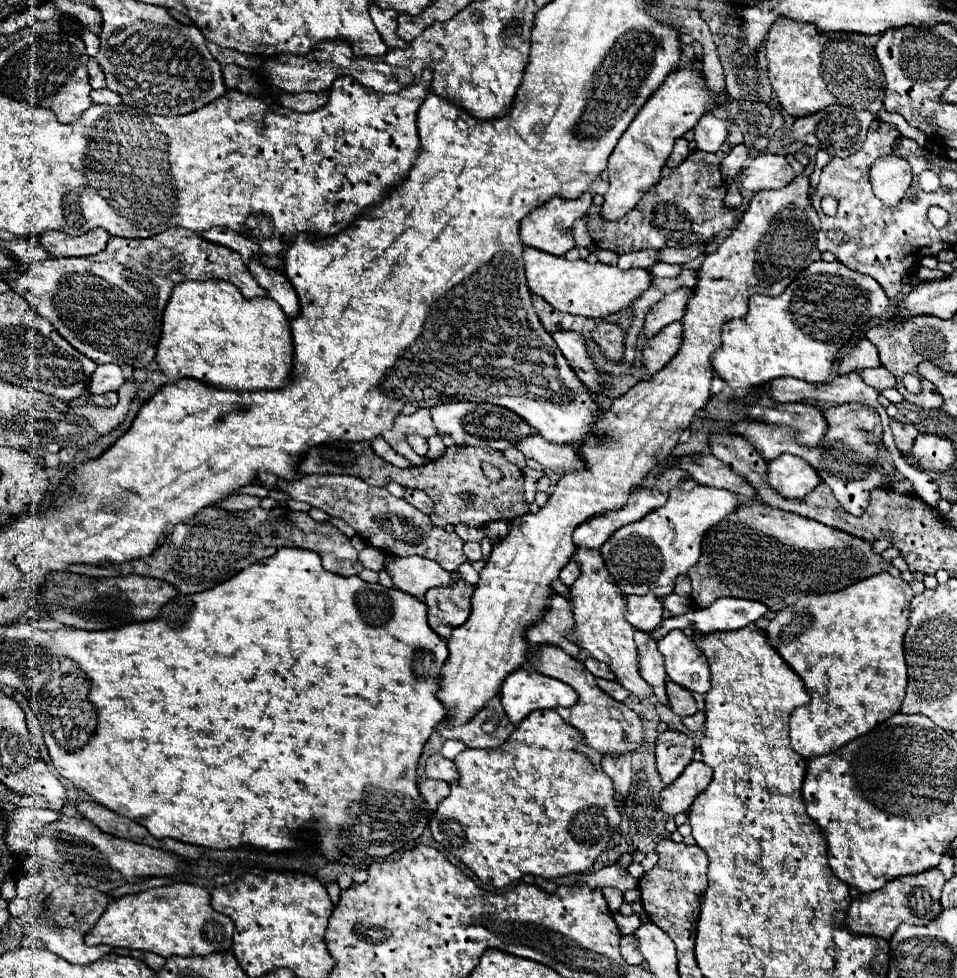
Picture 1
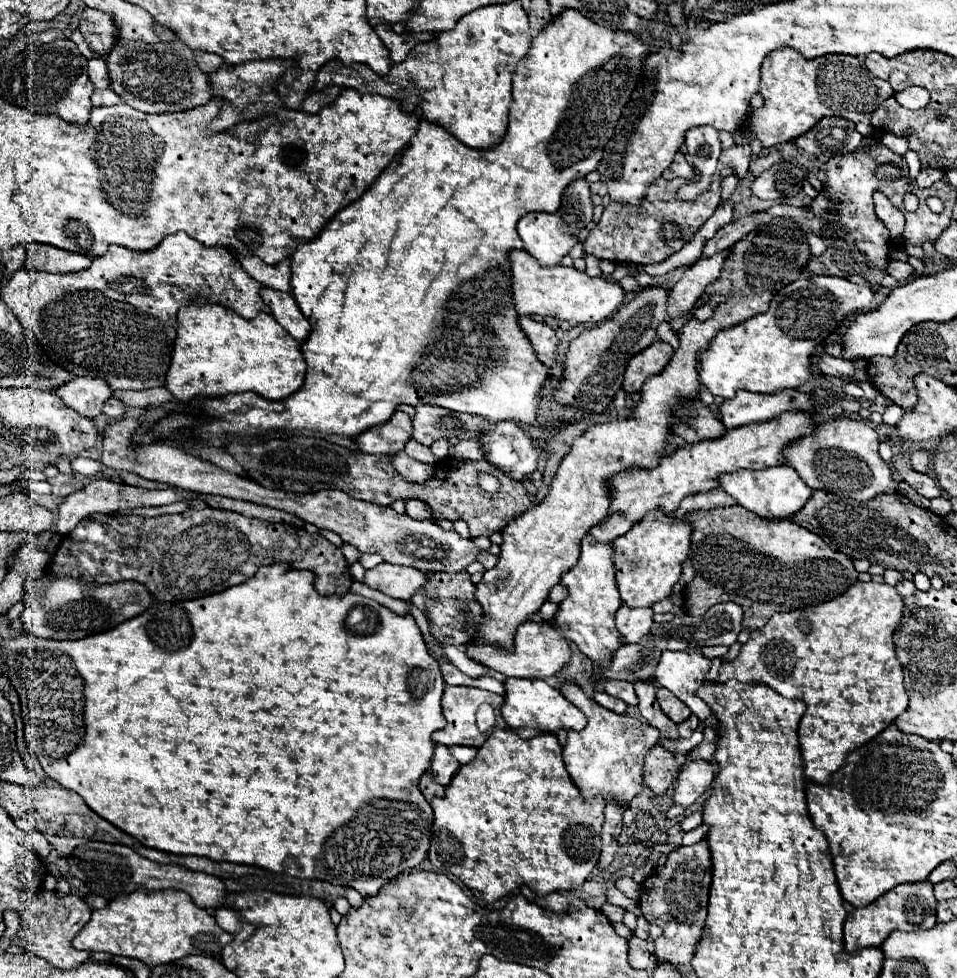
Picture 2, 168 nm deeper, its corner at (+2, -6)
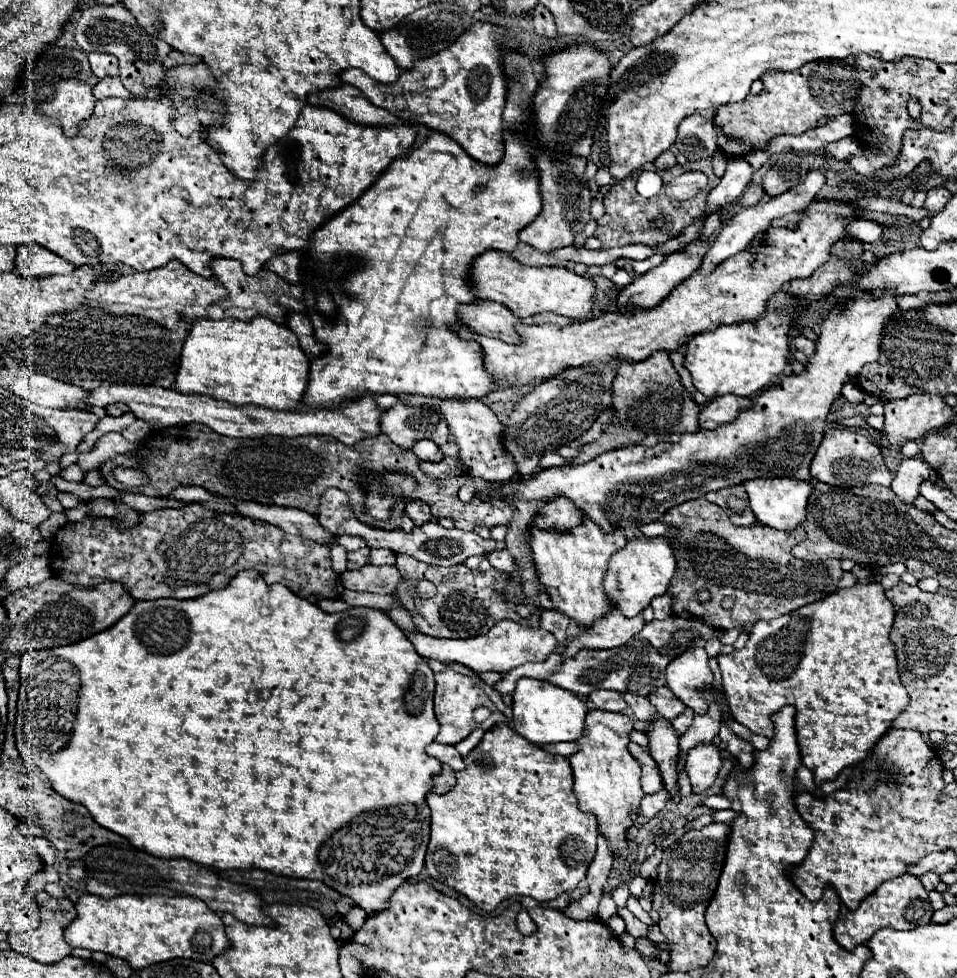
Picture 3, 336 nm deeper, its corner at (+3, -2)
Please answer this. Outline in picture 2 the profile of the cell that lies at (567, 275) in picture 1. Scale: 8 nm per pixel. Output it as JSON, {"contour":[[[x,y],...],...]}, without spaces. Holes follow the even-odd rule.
{"contour":[[[510,250],[510,266],[512,266],[512,294],[514,306],[518,314],[524,316],[552,316],[572,324],[594,326],[614,316],[614,310],[624,302],[624,290],[616,282],[608,282],[604,278],[590,278],[586,272],[578,272],[576,268],[566,266],[540,266],[530,254],[524,250]]]}

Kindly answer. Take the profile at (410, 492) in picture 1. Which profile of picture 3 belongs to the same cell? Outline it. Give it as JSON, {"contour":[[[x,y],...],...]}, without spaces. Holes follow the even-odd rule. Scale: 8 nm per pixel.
{"contour":[[[411,500],[411,502],[407,502],[405,512],[409,514],[409,518],[411,518],[417,526],[419,526],[419,524],[425,524],[425,522],[431,520],[429,506],[427,506],[423,500]]]}

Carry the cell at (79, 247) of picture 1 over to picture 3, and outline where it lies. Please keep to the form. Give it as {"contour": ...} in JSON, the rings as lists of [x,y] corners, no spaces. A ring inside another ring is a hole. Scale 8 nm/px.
{"contour":[[[23,244],[17,246],[17,258],[15,268],[19,274],[27,278],[45,278],[55,274],[71,274],[75,268],[71,262],[65,262],[65,258],[53,254],[51,250],[45,250],[37,244]]]}

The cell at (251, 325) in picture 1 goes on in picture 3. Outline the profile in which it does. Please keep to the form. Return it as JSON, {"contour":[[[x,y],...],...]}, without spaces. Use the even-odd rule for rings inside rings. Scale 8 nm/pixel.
{"contour":[[[257,316],[251,322],[239,320],[197,320],[181,350],[181,364],[175,380],[175,390],[183,394],[205,394],[215,400],[225,400],[237,406],[257,404],[263,408],[297,410],[309,378],[309,356],[299,350],[299,340],[293,330],[273,322],[267,316]]]}

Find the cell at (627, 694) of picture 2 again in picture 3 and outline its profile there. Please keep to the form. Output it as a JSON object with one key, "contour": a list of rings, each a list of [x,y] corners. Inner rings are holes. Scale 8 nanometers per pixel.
{"contour":[[[621,694],[621,696],[623,696],[623,700],[633,708],[635,716],[637,716],[639,720],[643,720],[643,722],[647,722],[647,720],[651,718],[651,714],[655,712],[655,708],[651,706],[651,702],[649,702],[647,698],[641,698],[641,696],[637,696],[637,694]]]}

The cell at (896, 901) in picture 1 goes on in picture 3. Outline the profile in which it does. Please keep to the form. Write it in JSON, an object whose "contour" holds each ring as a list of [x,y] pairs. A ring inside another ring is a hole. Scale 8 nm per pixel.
{"contour":[[[903,874],[883,882],[883,886],[877,892],[873,892],[869,898],[865,898],[857,910],[851,910],[845,916],[841,916],[835,924],[833,934],[835,934],[835,940],[845,950],[853,950],[855,946],[865,944],[881,928],[911,930],[919,924],[929,924],[931,914],[933,914],[933,906],[929,902],[929,892],[921,886],[921,880],[913,874]]]}

